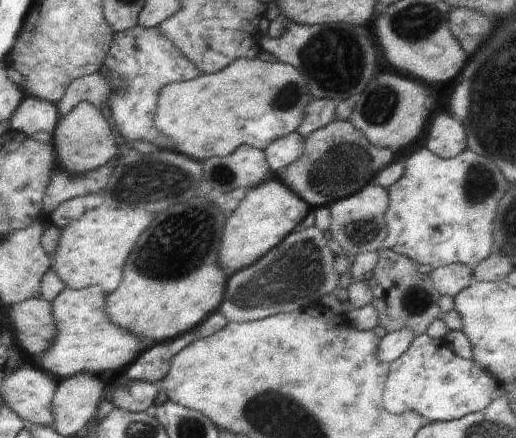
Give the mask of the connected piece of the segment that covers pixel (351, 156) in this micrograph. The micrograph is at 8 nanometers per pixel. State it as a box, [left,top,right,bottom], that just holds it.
[282,119,394,207]

